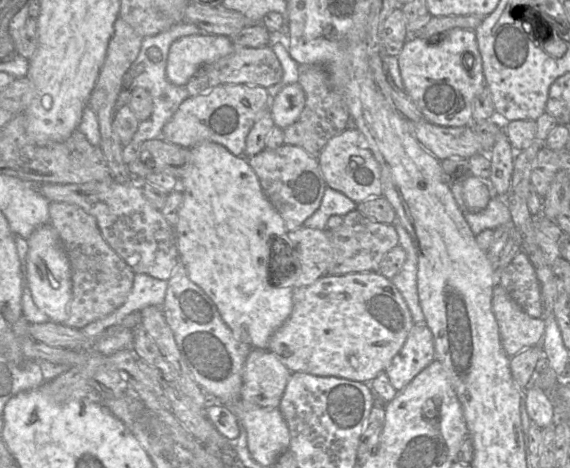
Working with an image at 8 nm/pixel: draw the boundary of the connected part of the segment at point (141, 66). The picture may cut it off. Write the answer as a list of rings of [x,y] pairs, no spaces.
[[[182,22],[168,30],[153,36],[144,37],[138,57],[125,73],[122,88],[116,101],[116,110],[129,104],[130,96],[135,88],[141,87],[149,91],[153,100],[153,111],[149,119],[139,122],[138,129],[131,142],[143,143],[144,141],[161,138],[162,129],[172,118],[181,103],[190,97],[186,85],[175,85],[166,76],[167,56],[172,43],[187,35],[201,34],[203,32],[197,25]]]

